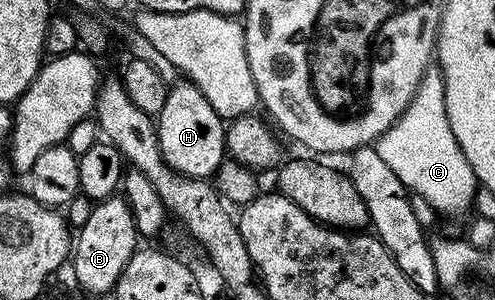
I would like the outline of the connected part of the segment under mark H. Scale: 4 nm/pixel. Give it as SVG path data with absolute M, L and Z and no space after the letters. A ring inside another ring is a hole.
M179 81L167 90L164 109L156 116L156 126L164 161L188 179L209 180L227 158L227 124L194 83Z

